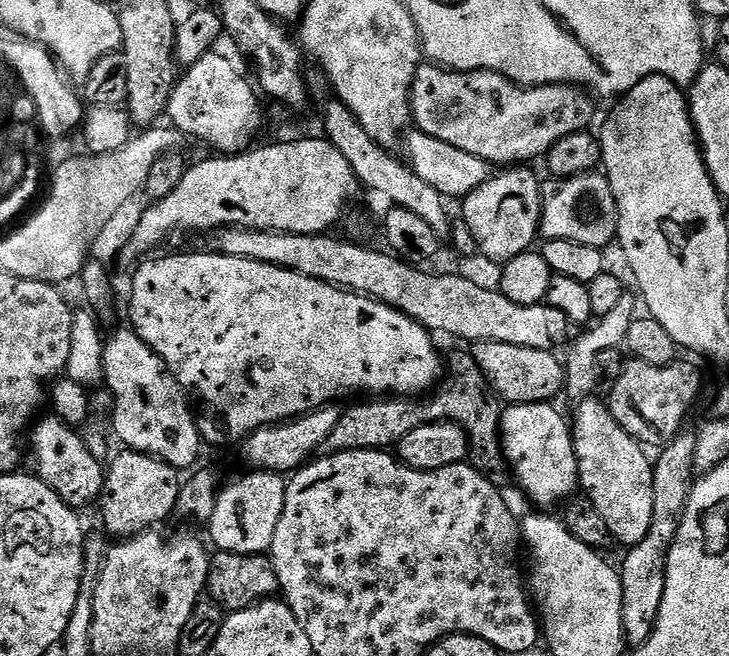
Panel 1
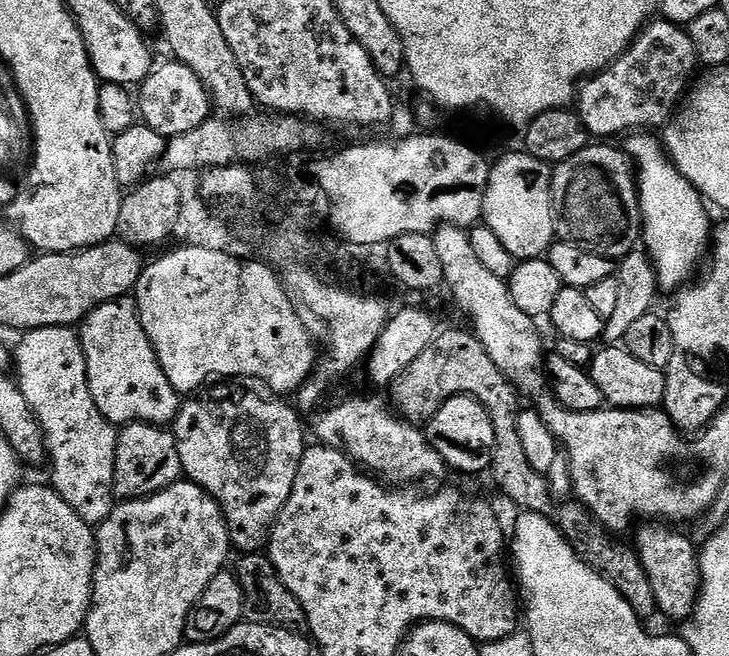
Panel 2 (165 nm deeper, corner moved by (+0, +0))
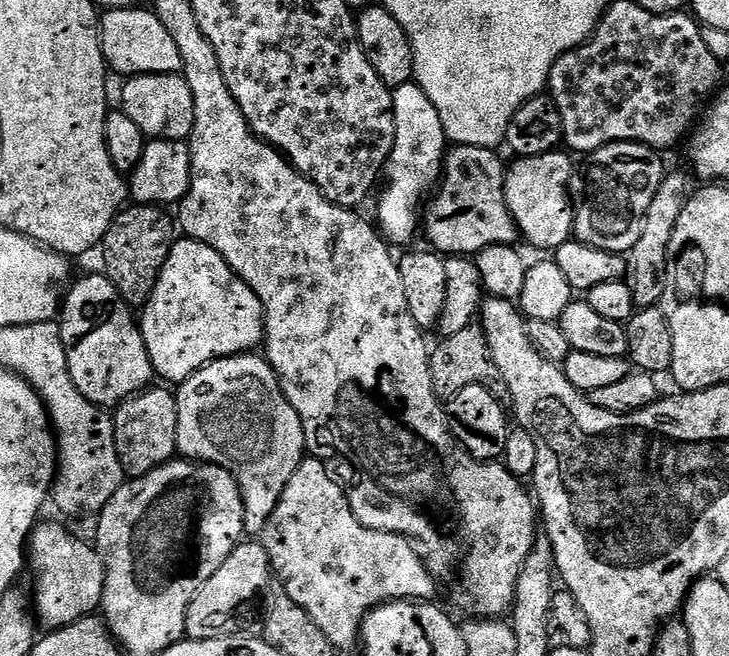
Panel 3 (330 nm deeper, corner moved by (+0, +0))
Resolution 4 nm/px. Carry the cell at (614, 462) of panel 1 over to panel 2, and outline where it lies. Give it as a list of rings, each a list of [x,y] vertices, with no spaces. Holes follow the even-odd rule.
[[[664,522],[649,523],[649,528],[644,528],[636,536],[634,547],[640,555],[642,566],[650,578],[650,586],[654,586],[654,598],[659,615],[669,616],[672,620],[683,622],[696,610],[696,601],[700,594],[700,561],[698,548],[695,543],[683,531],[675,532],[675,527]]]

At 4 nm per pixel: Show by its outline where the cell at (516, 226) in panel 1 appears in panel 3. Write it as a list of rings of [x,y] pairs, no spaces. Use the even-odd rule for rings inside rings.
[[[557,150],[555,152],[547,152],[546,154],[538,154],[537,156],[522,156],[513,159],[513,164],[509,163],[507,165],[504,173],[506,206],[514,218],[517,233],[523,239],[525,236],[536,248],[555,250],[563,246],[567,240],[573,239],[574,200],[572,204],[572,196],[568,193],[568,187],[572,184],[571,158],[573,159],[567,151]]]

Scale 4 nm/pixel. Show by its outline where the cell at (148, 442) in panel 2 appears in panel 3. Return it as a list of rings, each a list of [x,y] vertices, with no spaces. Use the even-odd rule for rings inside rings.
[[[149,387],[143,392],[124,400],[112,416],[117,456],[125,477],[145,476],[158,466],[167,464],[177,455],[176,431],[180,428],[180,415],[176,405],[176,394],[171,387]]]

